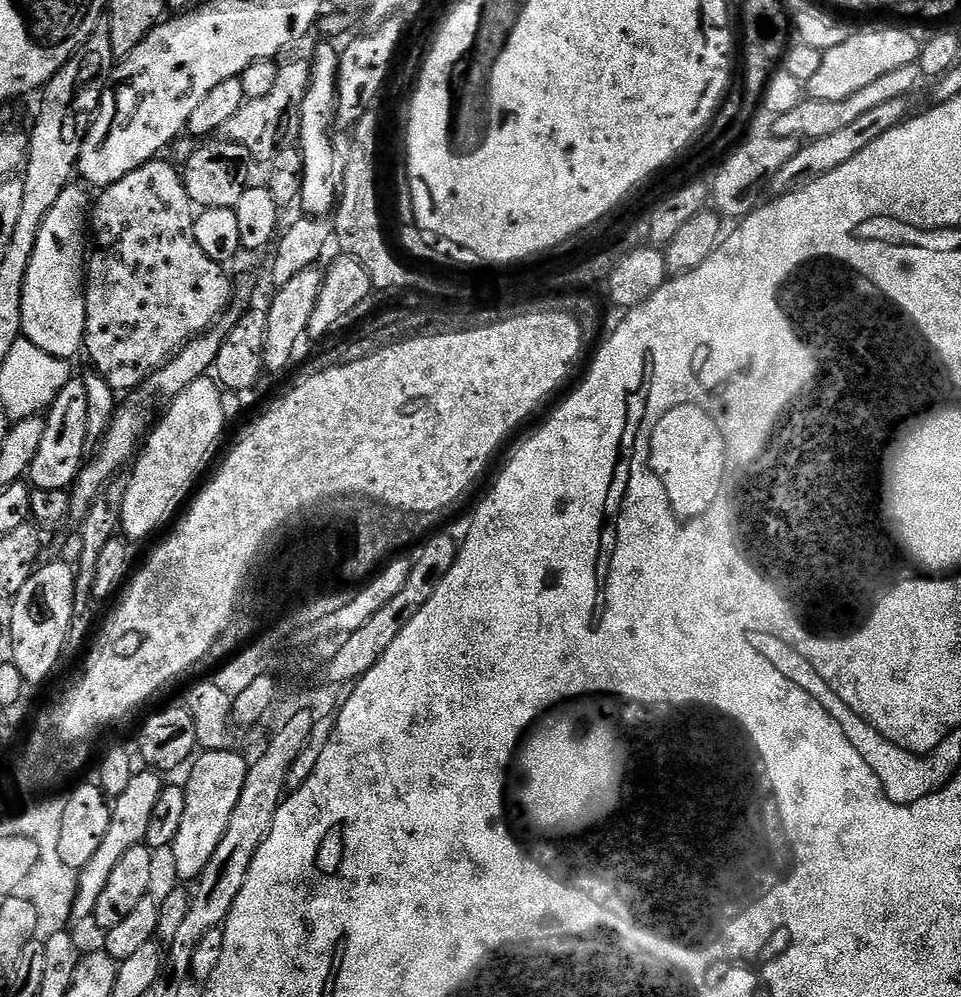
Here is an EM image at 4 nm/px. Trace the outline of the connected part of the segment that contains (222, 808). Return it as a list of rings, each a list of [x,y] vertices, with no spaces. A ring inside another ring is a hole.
[[[228,748],[201,751],[187,769],[189,782],[183,787],[186,810],[182,814],[182,826],[171,846],[181,881],[199,881],[206,870],[206,862],[214,858],[214,850],[218,850],[218,842],[222,842],[222,834],[226,834],[226,826],[230,826],[230,814],[234,814],[234,806],[238,806],[238,798],[242,798],[249,761],[232,751]]]

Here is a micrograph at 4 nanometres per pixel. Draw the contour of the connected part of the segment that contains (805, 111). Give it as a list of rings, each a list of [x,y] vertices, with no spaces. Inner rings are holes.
[[[919,63],[910,66],[902,66],[899,70],[889,70],[882,74],[882,78],[877,78],[875,82],[870,82],[870,86],[865,86],[863,90],[858,90],[855,94],[850,94],[850,98],[842,98],[842,102],[818,102],[817,100],[805,99],[794,106],[787,114],[777,116],[774,122],[773,136],[778,138],[792,138],[801,142],[826,138],[845,126],[853,124],[857,118],[864,116],[869,110],[877,108],[879,105],[893,101],[894,98],[912,96],[915,88],[922,83]]]

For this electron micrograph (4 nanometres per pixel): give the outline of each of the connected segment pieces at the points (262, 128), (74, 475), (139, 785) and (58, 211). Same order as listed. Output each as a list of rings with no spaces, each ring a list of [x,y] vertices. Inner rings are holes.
[[[307,59],[292,60],[289,64],[281,63],[278,79],[270,94],[266,94],[266,98],[245,100],[238,114],[234,114],[234,118],[226,122],[222,130],[223,139],[246,146],[256,162],[270,162],[278,154],[278,150],[293,147],[300,139],[300,111],[311,81],[312,70]]]
[[[73,378],[66,382],[66,386],[62,386],[62,390],[46,410],[44,425],[46,430],[42,433],[38,454],[34,454],[34,462],[28,468],[27,479],[33,489],[71,489],[76,483],[80,469],[86,463],[84,451],[90,447],[86,434],[86,386],[83,379]]]
[[[143,771],[133,774],[130,782],[126,785],[126,790],[122,790],[122,794],[111,801],[112,813],[106,835],[102,837],[102,842],[94,853],[94,858],[90,858],[90,862],[86,862],[86,866],[82,866],[78,870],[78,875],[75,877],[76,897],[72,902],[71,919],[73,921],[86,920],[88,922],[92,920],[94,906],[98,904],[98,897],[102,894],[102,889],[106,886],[110,873],[114,871],[114,866],[118,866],[118,858],[125,856],[126,850],[130,850],[130,846],[144,843],[146,830],[150,826],[150,814],[154,814],[154,805],[158,802],[158,794],[162,794],[166,785],[155,771]]]
[[[73,182],[58,202],[50,209],[50,214],[42,222],[42,230],[38,230],[38,242],[34,242],[34,254],[30,258],[30,266],[26,270],[26,282],[22,286],[22,333],[23,339],[34,342],[38,350],[46,350],[59,360],[71,361],[72,356],[81,355],[86,334],[86,237],[90,232],[90,196],[87,187]]]

